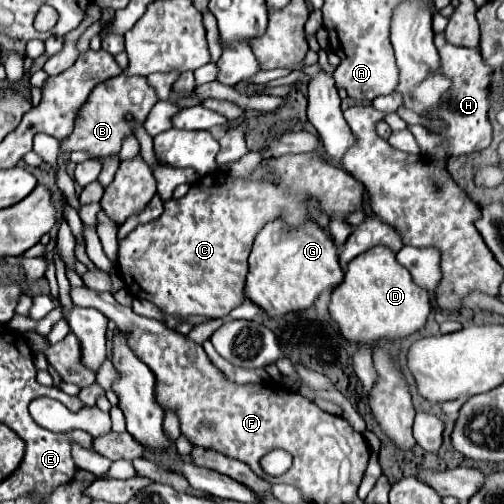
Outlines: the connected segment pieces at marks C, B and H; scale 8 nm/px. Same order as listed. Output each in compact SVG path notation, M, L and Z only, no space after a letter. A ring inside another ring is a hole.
M287 154L267 160L267 170L257 170L249 180L231 178L227 172L215 172L203 176L191 184L189 192L179 200L165 202L165 212L147 224L139 224L133 232L119 240L117 264L119 274L129 288L133 298L153 302L161 314L163 324L171 330L183 324L187 318L203 314L209 318L225 318L233 306L239 306L243 300L243 282L247 272L247 256L253 246L255 234L275 218L287 220L291 226L303 224L309 216L303 206L305 196L315 196L321 204L321 210L327 214L351 214L361 208L365 186L347 174L343 168L331 166L319 154ZM267 172L277 176L277 184L263 180Z
M115 76L101 86L95 86L95 90L89 94L87 102L81 106L81 110L75 116L73 132L59 140L61 148L59 152L73 152L73 150L85 150L89 156L113 156L119 154L121 144L125 136L133 136L139 126L143 126L149 110L157 102L157 92L153 86L149 86L147 78L141 76Z
M443 32L435 34L435 46L441 56L443 74L453 80L453 88L449 90L447 98L443 100L439 116L437 116L449 124L445 130L441 130L441 134L447 136L447 140L449 140L447 150L451 156L483 150L493 140L493 128L489 122L489 96L491 96L489 88L493 82L493 68L487 66L479 48L451 46L451 42L445 40Z

